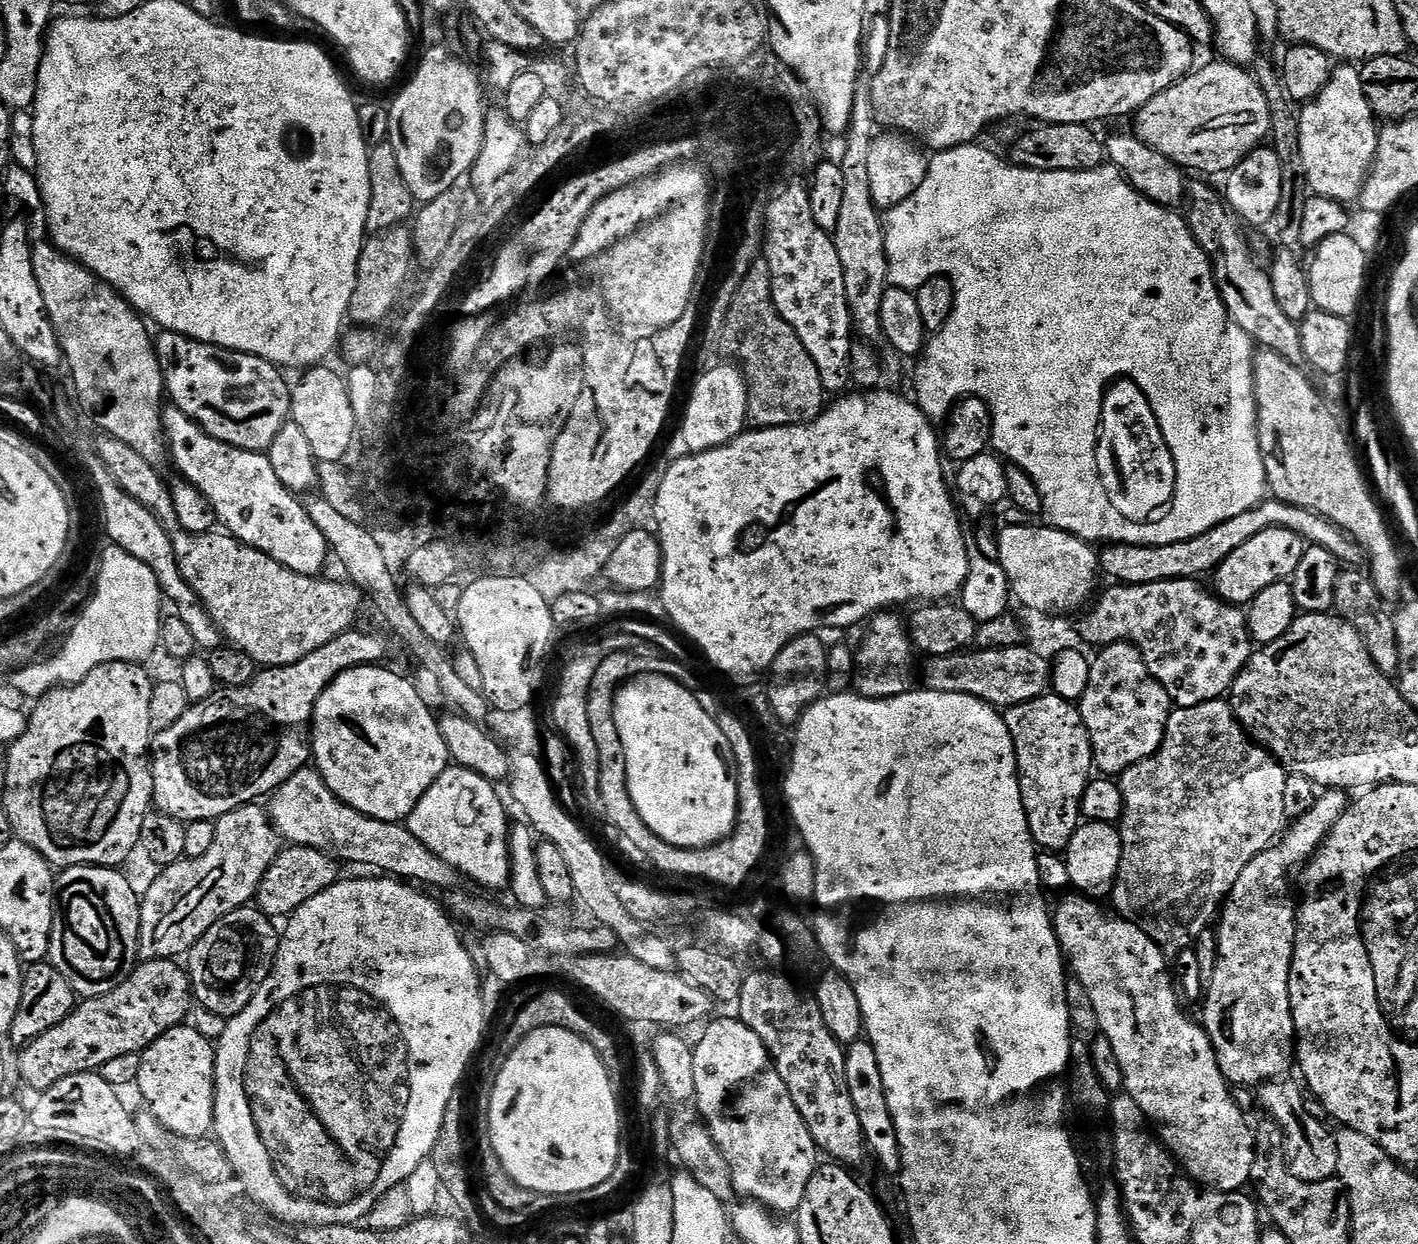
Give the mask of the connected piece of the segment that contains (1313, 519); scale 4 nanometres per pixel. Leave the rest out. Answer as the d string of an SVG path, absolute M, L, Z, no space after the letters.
M1265 498L1258 506L1246 510L1235 518L1226 518L1226 522L1218 522L1214 530L1206 530L1206 534L1198 534L1182 542L1169 544L1113 544L1099 549L1099 571L1109 576L1112 582L1123 586L1125 584L1149 584L1150 582L1166 582L1167 580L1196 580L1207 574L1215 573L1216 568L1238 546L1250 542L1254 534L1262 534L1267 528L1285 528L1294 530L1309 545L1317 544L1330 554L1334 554L1337 561L1348 566L1356 566L1362 560L1362 549L1351 536L1348 536L1338 526L1334 526L1326 518L1314 514L1310 510L1302 510L1298 506L1290 506L1286 502L1275 498Z

